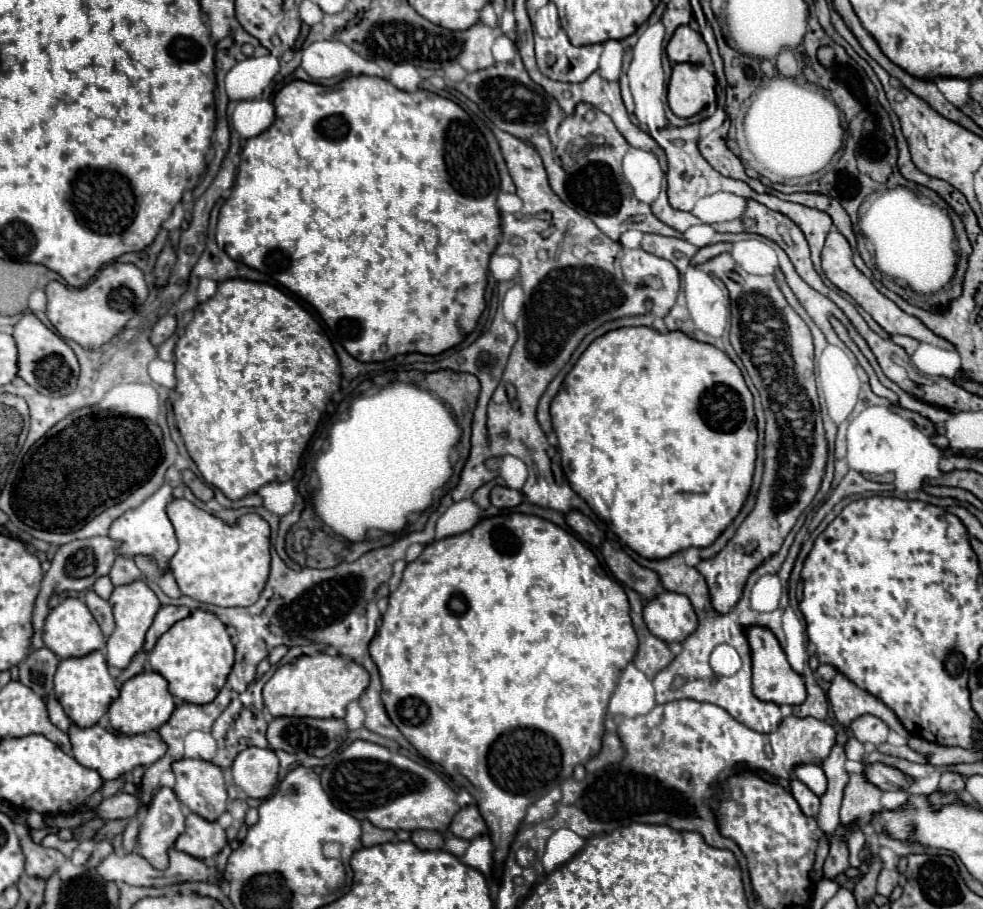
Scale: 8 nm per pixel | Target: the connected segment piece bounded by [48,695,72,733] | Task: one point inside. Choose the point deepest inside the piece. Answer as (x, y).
(57, 716)

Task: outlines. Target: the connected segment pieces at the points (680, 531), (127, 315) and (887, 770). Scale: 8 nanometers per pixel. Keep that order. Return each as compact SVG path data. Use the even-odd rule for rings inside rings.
M624 327L610 331L596 339L566 375L562 389L550 407L552 425L558 439L558 451L565 479L570 487L590 505L590 509L618 535L618 539L646 559L666 559L678 551L696 547L708 547L716 537L736 519L742 509L754 473L756 461L756 415L752 405L752 393L748 391L740 369L728 359L728 355L714 345L694 341L680 331L658 333L652 327Z
M110 263L102 267L98 277L90 281L86 287L74 289L66 287L58 281L50 281L46 285L48 309L46 315L56 331L64 339L72 339L84 349L98 349L108 343L114 335L118 335L124 325L134 317L140 301L148 297L148 285L144 273L132 263Z
M866 763L864 775L866 775L868 783L872 783L874 787L878 787L882 791L898 791L898 789L906 791L906 787L908 787L906 775L902 771L882 765L882 763Z

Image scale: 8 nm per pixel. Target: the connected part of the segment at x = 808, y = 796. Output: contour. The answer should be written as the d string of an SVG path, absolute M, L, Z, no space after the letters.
M798 779L790 781L790 785L792 785L792 795L798 801L802 813L808 815L808 817L816 817L818 811L820 811L820 799Z

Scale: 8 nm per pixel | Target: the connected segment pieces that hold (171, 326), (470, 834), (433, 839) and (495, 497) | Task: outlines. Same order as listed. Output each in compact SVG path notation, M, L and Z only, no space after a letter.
M164 315L164 317L154 325L154 331L152 331L152 337L150 337L152 345L154 345L154 347L162 345L162 343L174 333L174 329L176 329L176 317L174 317L174 315Z
M468 805L464 809L458 811L458 815L454 817L452 825L450 825L450 833L460 837L460 839L474 839L474 837L480 837L480 835L488 835L488 825L486 821L482 819L480 811L476 805Z
M416 829L416 831L412 831L410 841L412 841L418 849L440 849L440 847L444 845L444 835L440 835L438 831Z
M494 487L490 491L490 501L498 509L514 509L522 503L522 499L524 499L522 493L510 487Z

